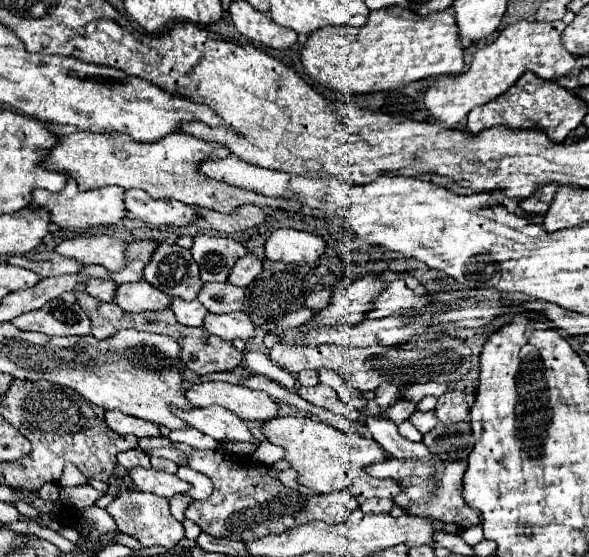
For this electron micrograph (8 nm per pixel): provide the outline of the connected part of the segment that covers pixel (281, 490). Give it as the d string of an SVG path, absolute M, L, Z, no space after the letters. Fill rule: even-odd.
M174 443L188 455L188 467L204 473L214 483L214 493L204 501L194 501L186 509L186 519L194 521L204 533L232 541L254 541L270 533L284 533L296 525L310 521L342 523L358 507L348 491L332 495L302 495L296 489L284 487L278 479L278 469L262 465L248 455L224 451L198 451L184 443Z

